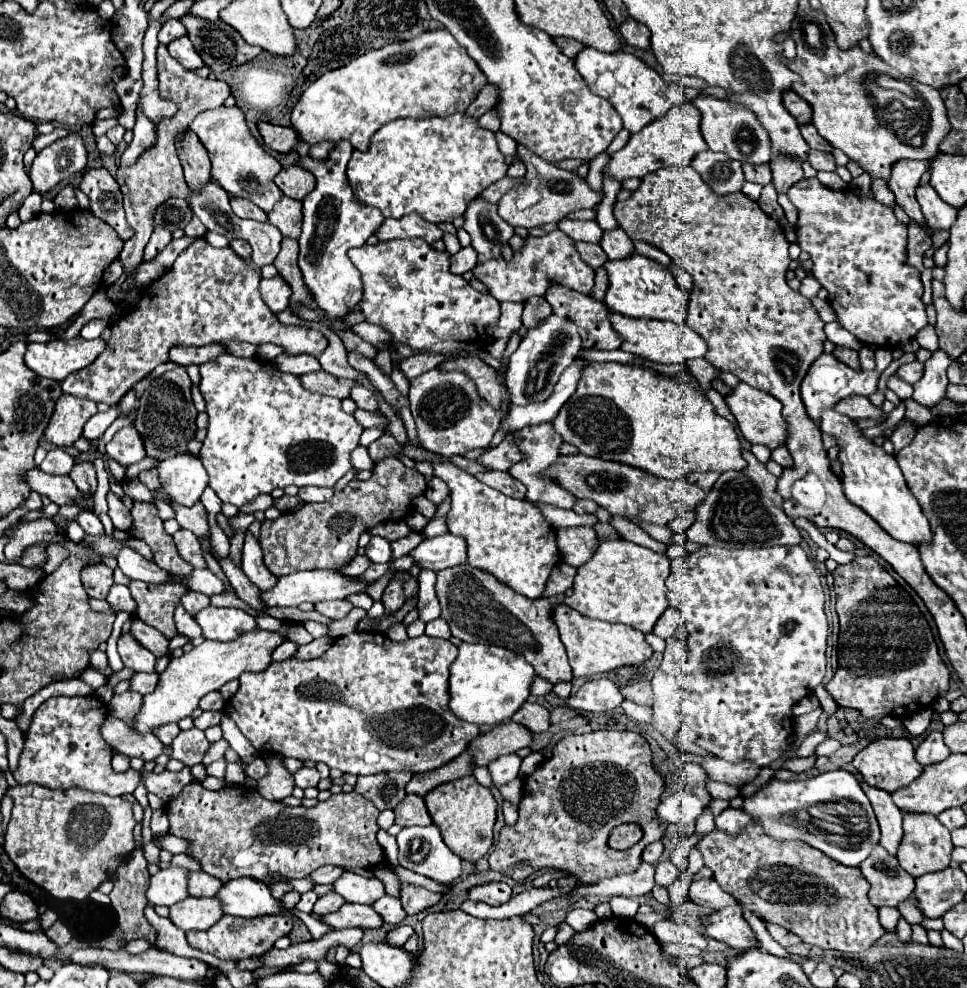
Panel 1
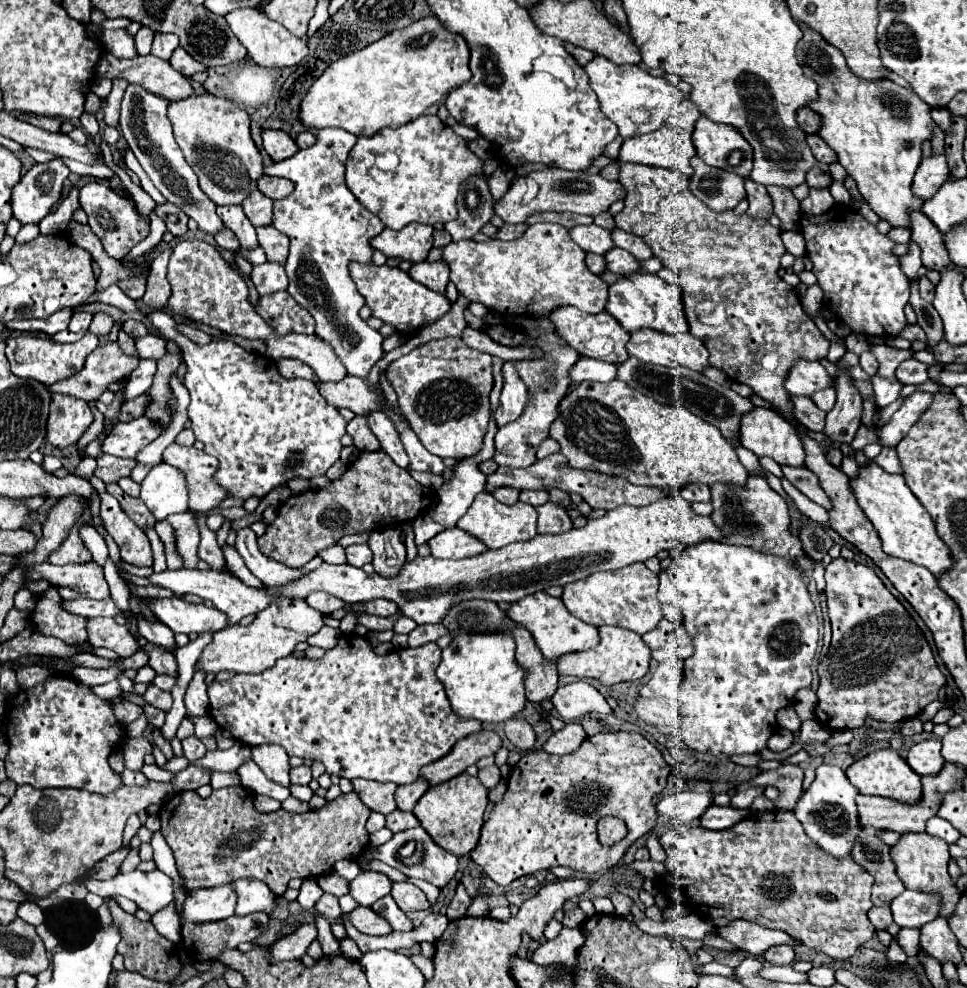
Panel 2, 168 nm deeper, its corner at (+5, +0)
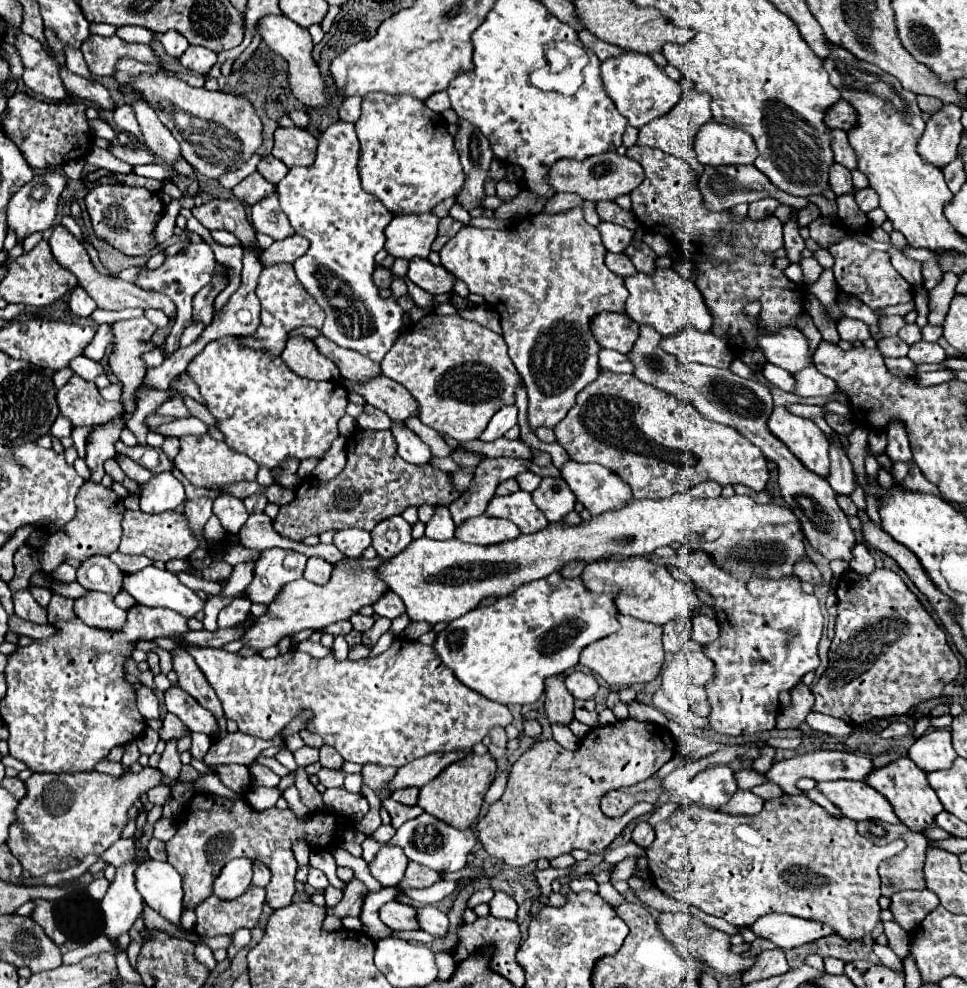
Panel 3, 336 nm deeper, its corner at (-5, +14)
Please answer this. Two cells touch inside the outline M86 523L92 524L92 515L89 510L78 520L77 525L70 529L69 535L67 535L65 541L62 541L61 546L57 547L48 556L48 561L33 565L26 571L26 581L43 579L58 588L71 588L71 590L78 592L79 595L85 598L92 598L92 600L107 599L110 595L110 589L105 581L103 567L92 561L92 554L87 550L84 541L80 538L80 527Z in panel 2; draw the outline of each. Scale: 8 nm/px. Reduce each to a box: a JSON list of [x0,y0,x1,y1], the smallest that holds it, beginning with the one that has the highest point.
[[48,511,92,566],[26,561,110,600]]

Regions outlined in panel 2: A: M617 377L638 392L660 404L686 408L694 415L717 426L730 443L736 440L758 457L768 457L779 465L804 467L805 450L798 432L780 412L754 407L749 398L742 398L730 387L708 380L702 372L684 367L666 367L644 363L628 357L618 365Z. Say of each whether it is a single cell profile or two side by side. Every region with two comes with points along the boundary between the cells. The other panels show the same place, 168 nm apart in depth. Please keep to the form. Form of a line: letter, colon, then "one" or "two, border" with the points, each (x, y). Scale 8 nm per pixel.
A: two, border (753, 408), (746, 411), (740, 417), (737, 439)

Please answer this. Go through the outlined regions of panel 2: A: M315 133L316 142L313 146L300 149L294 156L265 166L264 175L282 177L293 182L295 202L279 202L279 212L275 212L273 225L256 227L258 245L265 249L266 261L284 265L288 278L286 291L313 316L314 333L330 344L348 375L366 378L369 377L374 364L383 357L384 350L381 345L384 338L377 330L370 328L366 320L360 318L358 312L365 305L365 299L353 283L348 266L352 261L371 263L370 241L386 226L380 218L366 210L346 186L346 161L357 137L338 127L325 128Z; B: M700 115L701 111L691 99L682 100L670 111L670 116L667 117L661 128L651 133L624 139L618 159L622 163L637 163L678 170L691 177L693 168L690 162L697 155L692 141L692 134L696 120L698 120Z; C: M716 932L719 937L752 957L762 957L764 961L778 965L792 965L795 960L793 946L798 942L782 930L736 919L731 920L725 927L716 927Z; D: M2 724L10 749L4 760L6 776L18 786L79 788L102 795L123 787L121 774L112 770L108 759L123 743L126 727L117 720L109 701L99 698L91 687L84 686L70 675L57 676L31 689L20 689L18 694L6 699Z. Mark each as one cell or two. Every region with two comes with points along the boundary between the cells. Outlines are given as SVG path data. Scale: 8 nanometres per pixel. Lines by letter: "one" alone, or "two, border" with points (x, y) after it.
A: two, border (272, 226), (284, 233), (289, 239), (289, 250), (284, 265)
B: one
C: two, border (792, 946), (788, 943), (772, 945), (762, 956)
D: one

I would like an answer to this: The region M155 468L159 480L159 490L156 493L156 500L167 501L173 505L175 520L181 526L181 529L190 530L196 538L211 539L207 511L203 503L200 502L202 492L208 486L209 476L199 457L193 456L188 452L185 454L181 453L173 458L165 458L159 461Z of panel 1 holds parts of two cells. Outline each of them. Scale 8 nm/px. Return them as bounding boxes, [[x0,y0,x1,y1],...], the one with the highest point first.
[[155,452,209,507],[173,502,211,539]]

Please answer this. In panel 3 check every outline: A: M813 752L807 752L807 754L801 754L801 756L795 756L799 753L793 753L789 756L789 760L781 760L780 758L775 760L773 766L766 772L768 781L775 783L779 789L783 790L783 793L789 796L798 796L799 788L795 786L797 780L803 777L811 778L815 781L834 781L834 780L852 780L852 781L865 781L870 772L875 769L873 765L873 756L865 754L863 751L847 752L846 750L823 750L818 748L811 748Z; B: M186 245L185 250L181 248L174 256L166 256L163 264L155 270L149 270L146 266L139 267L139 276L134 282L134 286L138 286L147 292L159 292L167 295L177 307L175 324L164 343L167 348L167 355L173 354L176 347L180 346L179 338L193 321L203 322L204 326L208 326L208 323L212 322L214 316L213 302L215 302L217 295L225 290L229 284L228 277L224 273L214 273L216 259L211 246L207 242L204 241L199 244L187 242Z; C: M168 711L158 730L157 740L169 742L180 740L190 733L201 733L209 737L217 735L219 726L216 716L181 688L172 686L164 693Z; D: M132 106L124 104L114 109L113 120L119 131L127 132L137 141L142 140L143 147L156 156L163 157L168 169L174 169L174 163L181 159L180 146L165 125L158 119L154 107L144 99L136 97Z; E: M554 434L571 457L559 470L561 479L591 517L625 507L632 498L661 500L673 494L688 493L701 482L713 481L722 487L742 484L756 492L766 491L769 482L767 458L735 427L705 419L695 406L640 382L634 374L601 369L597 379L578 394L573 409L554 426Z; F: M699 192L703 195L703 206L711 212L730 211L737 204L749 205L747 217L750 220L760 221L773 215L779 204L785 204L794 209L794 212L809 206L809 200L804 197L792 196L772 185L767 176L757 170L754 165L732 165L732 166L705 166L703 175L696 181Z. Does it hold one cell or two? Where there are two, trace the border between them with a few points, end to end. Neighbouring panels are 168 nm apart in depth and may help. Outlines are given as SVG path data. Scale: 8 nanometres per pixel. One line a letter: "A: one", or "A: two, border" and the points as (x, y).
A: one
B: two, border (214, 273), (212, 278), (192, 298), (191, 312), (194, 320)
C: two, border (168, 713), (172, 713), (190, 732)
D: two, border (132, 106), (138, 123), (142, 139)
E: two, border (571, 459), (579, 462), (598, 463), (614, 471), (628, 485), (633, 497)
F: two, border (780, 202), (772, 197), (766, 197), (756, 199), (748, 204)

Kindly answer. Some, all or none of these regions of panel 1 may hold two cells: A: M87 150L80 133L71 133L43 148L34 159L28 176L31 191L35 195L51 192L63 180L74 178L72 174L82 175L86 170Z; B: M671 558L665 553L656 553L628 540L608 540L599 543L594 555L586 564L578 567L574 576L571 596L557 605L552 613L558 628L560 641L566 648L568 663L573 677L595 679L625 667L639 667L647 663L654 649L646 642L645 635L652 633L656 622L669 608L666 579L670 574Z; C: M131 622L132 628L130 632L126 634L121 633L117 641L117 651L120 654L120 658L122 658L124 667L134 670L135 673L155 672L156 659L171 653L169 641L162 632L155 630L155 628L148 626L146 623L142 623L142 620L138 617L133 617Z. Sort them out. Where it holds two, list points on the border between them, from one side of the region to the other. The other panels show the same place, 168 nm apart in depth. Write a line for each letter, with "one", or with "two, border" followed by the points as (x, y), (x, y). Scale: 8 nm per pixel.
A: one
B: two, border (562, 603), (588, 617), (631, 625), (644, 635)
C: two, border (129, 633), (143, 646), (156, 658)

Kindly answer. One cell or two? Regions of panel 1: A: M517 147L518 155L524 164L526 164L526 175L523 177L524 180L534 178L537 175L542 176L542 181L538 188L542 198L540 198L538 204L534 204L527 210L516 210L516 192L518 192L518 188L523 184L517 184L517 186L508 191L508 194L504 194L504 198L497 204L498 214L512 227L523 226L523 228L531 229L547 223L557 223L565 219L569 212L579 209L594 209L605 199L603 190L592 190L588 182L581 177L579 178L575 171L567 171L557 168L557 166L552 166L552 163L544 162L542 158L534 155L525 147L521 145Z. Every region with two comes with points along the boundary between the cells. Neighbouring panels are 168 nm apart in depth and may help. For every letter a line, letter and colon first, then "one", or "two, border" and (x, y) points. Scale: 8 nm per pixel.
A: one

